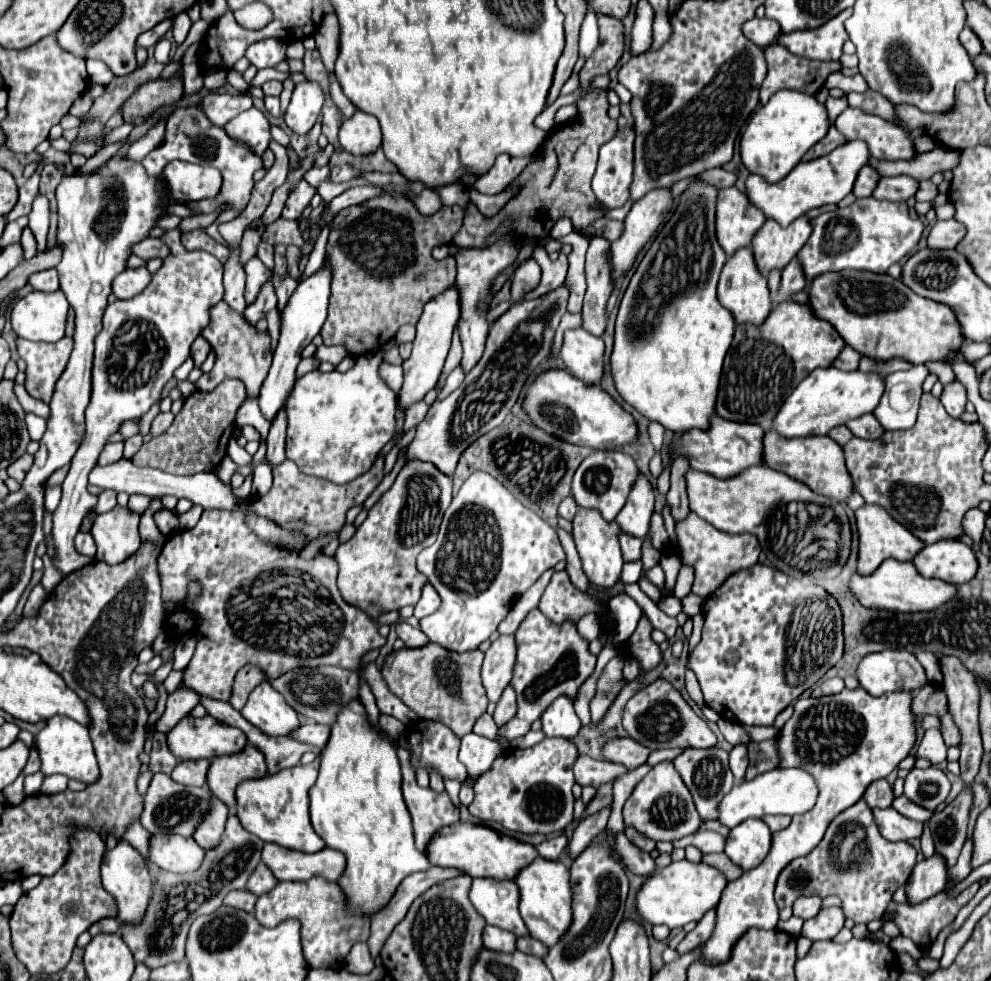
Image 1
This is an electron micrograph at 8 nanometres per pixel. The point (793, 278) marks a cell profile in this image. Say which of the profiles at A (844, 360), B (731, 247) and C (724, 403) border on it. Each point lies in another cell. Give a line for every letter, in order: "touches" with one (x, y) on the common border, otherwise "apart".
A: apart
B: apart
C: touches (783, 301)

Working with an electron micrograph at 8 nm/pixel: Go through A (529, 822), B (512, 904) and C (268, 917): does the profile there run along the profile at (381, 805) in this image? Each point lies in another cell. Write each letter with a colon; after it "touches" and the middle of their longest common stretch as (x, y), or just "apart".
A: apart
B: apart
C: touches (349, 903)

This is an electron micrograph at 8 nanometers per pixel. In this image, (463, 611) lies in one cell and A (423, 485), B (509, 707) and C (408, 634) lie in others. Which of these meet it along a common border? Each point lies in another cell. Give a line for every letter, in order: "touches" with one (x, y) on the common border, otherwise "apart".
A: touches (432, 544)
B: apart
C: touches (423, 632)

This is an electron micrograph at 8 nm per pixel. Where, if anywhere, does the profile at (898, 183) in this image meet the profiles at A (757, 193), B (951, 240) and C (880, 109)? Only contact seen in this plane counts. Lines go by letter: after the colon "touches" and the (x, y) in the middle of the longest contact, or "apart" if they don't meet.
A: apart
B: apart
C: apart

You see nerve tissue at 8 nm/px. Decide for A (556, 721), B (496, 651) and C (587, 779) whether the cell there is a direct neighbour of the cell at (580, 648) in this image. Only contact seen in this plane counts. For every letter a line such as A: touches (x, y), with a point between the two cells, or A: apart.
A: touches (554, 700)
B: touches (515, 658)
C: apart

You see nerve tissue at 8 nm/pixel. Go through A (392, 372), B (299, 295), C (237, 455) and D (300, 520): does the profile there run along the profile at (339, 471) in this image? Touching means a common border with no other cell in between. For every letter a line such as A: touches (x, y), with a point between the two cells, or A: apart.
A: touches (384, 380)
B: touches (290, 393)
C: apart
D: touches (329, 479)

